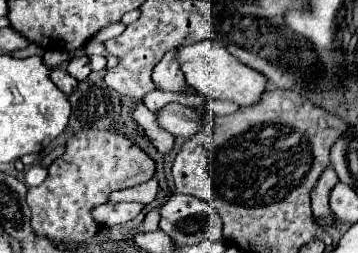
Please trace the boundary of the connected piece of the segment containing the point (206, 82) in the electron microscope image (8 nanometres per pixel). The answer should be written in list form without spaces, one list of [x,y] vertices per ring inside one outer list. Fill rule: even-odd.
[[[204,39],[192,45],[180,45],[176,47],[176,59],[180,63],[182,73],[186,75],[188,85],[204,93],[208,99],[226,99],[236,105],[250,105],[256,103],[256,99],[260,99],[264,91],[264,75],[250,67],[244,67],[236,57],[226,51],[226,47],[216,41]]]

